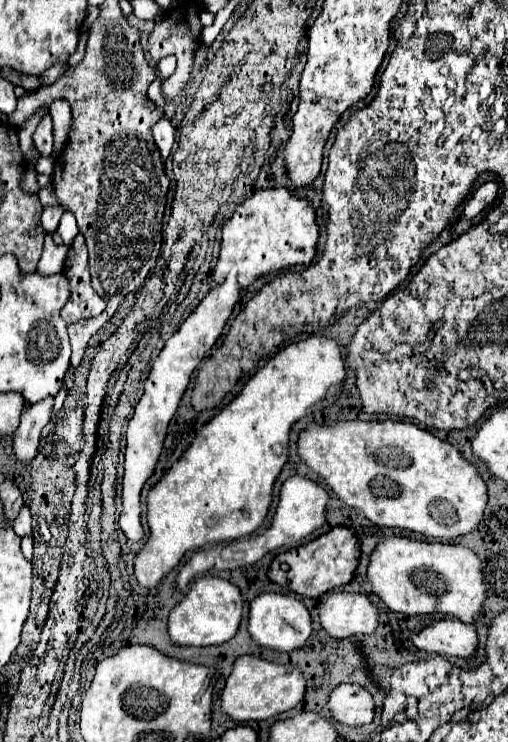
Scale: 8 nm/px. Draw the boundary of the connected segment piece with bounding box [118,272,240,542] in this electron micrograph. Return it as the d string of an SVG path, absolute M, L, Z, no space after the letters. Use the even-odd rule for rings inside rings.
M230 272L228 278L212 288L206 298L196 306L196 310L182 322L176 334L172 334L158 358L152 364L152 370L144 382L144 394L134 410L132 420L128 422L126 430L126 452L124 452L124 482L122 482L122 512L120 512L120 528L128 536L128 540L138 542L146 536L140 524L140 492L148 478L154 474L156 462L164 448L164 438L170 420L174 418L182 394L190 382L192 372L202 362L202 358L214 348L216 340L224 332L224 326L234 310L234 304L240 298L240 286L236 282L236 274Z

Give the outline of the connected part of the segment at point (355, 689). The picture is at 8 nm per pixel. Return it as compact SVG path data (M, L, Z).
M342 684L332 690L328 710L336 722L348 726L364 726L374 720L374 700L370 692L358 684Z

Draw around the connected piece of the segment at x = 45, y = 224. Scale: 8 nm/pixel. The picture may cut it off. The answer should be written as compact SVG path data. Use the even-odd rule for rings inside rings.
M48 206L44 208L42 212L42 228L44 228L44 234L52 234L56 228L58 228L58 222L60 222L60 216L62 216L62 208L60 206Z

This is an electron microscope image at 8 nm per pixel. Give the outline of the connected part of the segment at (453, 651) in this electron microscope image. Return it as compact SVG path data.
M452 618L426 622L424 628L412 632L412 642L418 650L464 660L472 658L478 648L476 628Z

